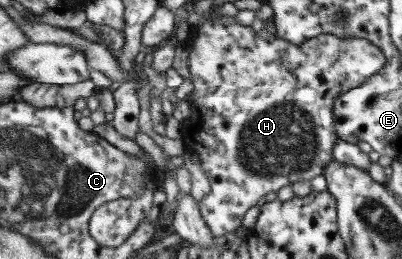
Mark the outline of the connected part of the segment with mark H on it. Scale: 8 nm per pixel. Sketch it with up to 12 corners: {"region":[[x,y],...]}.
{"region":[[203,16],[182,123],[216,237],[322,174],[333,104],[385,66]]}

